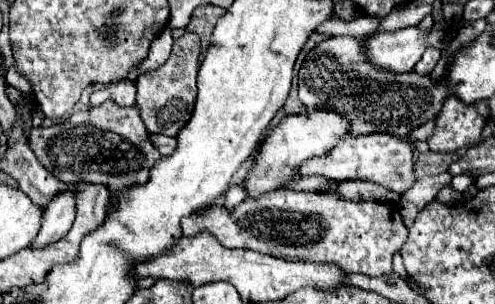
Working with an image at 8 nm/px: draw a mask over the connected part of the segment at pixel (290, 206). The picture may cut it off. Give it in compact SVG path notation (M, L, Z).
M275 190L259 198L245 198L233 210L213 204L203 212L195 212L181 222L183 236L209 232L227 248L251 248L291 262L335 264L345 272L361 272L381 276L391 272L393 252L407 238L399 206L383 202L347 202L331 194Z

